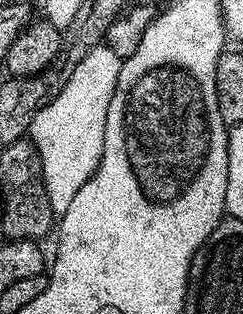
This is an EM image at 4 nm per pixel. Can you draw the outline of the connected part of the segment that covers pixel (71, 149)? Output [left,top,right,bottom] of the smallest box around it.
[28,45,123,216]

